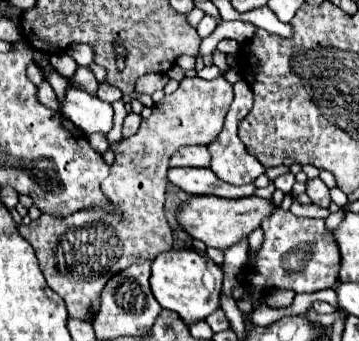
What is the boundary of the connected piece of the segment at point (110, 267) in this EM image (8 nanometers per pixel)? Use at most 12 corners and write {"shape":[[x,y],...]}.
{"shape":[[184,78],[116,154],[114,214],[18,226],[70,318],[172,248],[168,162],[220,134],[234,88]]}

